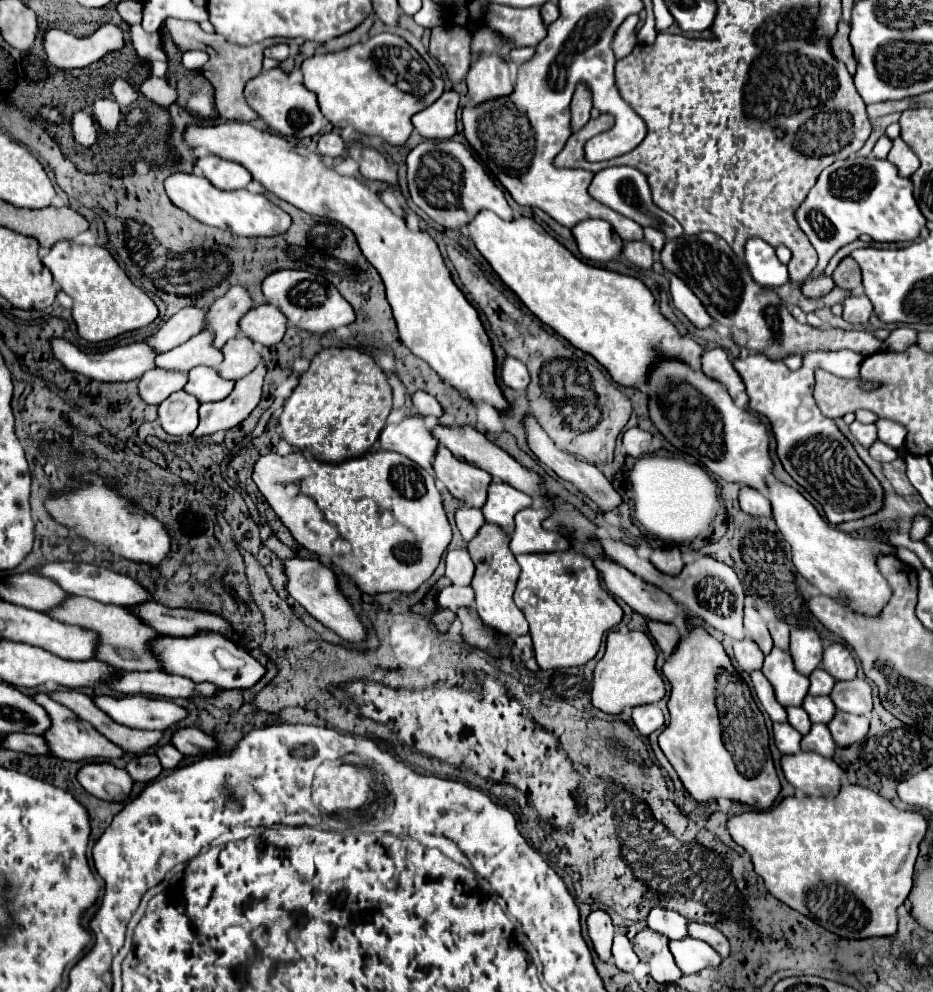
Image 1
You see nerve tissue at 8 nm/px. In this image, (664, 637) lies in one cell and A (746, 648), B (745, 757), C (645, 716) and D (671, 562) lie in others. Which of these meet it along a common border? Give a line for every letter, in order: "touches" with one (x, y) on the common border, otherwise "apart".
A: apart
B: touches (674, 646)
C: apart
D: apart

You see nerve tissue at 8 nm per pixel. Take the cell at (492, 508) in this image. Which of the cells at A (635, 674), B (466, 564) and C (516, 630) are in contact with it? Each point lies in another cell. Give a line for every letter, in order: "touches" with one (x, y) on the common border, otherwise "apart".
A: apart
B: apart
C: touches (498, 526)

